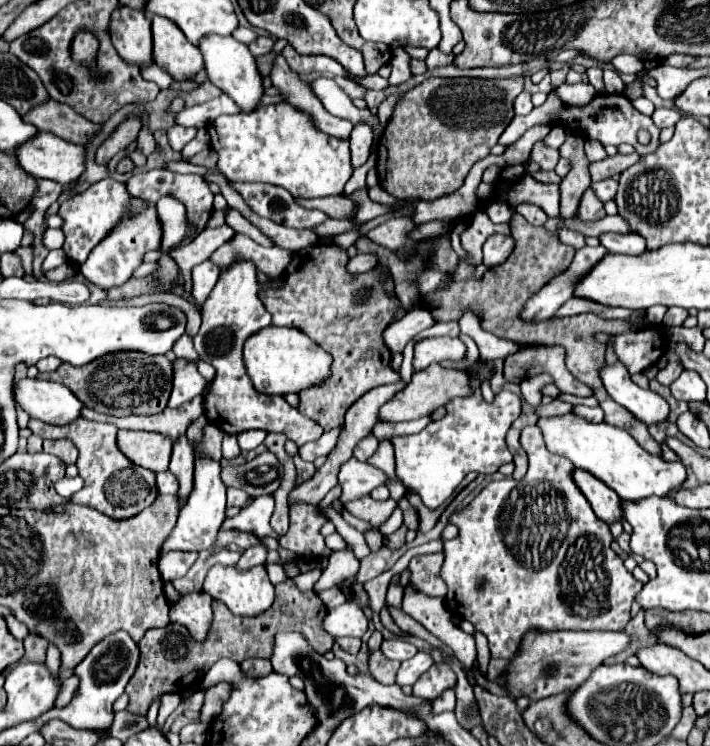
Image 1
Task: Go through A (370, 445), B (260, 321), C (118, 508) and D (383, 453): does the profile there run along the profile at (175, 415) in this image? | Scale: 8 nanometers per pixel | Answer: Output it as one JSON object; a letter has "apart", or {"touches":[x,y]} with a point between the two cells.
{"A":"apart","B":{"touches":[202,405]},"C":{"touches":[99,421]},"D":"apart"}

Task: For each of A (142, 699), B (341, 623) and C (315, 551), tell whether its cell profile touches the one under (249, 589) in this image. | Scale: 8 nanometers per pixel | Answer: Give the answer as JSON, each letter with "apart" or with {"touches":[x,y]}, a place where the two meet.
{"A":{"touches":[246,615]},"B":"apart","C":"apart"}

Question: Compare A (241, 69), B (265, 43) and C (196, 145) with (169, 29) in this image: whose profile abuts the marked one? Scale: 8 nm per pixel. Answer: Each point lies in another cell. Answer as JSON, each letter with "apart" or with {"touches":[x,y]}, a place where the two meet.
{"A":{"touches":[202,55]},"B":"apart","C":"apart"}

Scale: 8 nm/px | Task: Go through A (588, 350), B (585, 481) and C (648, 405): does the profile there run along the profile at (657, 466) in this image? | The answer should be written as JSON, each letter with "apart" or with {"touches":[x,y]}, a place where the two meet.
{"A":{"touches":[632,437]},"B":{"touches":[600,480]},"C":"apart"}

